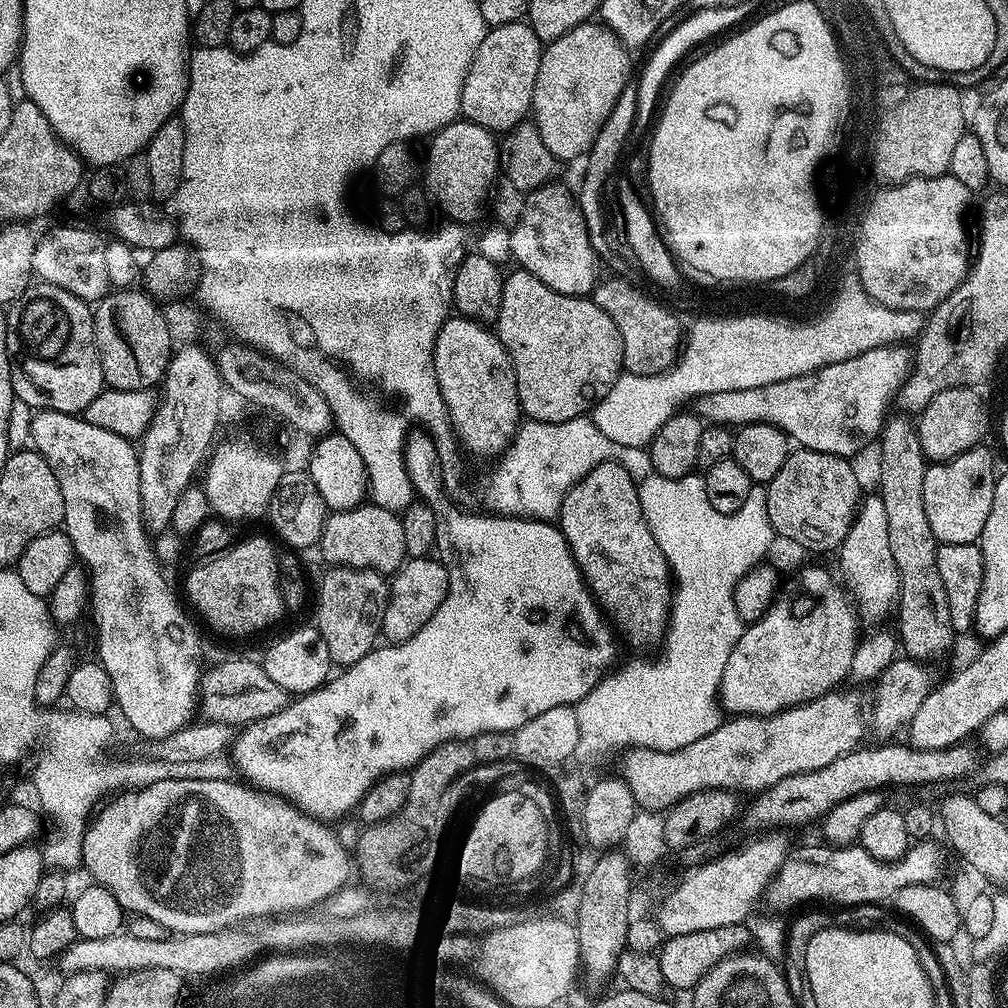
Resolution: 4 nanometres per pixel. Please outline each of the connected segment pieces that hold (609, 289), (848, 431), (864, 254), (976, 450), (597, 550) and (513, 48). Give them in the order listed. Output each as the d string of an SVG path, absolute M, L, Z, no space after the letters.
M608 278L612 280L604 280L601 279L599 283L597 283L596 287L592 289L590 293L590 299L597 304L602 310L606 310L606 314L610 314L610 318L614 322L614 326L618 326L618 334L622 334L622 354L624 355L624 367L623 369L626 370L627 368L632 368L635 372L653 372L658 368L663 368L668 362L672 359L673 349L676 347L676 321L672 320L670 316L667 316L666 312L668 310L664 304L660 305L658 301L651 300L650 297L647 296L644 292L639 292L638 289L635 288L634 285L631 284L631 279L628 278Z
M903 343L883 344L854 358L782 382L701 396L694 408L710 424L769 424L780 428L801 448L852 458L855 452L862 451L879 437L890 412L888 403L891 400L893 403L901 386L912 375L914 356L904 347Z
M950 174L936 180L928 180L928 184L908 184L908 188L897 188L893 183L892 186L896 189L896 192L887 192L885 196L880 196L880 200L876 200L876 208L872 208L872 216L868 216L868 224L864 224L864 248L860 248L860 264L864 264L864 284L868 284L868 288L872 288L872 296L880 296L880 300L884 300L884 304L896 304L895 310L899 312L905 314L928 314L931 313L933 308L937 308L964 281L964 276L968 273L970 267L970 244L968 248L968 232L964 229L964 211L968 208L970 193L966 186L962 186L962 182L958 182Z
M977 446L966 450L952 460L932 462L924 469L922 478L922 502L926 506L926 518L930 522L930 530L940 544L974 544L982 534L982 526L986 526L986 518L990 518L990 506L994 502L994 486L998 468L992 465L992 456Z
M613 460L594 466L590 474L586 474L586 478L578 481L564 496L558 527L570 546L580 573L592 589L597 604L611 617L614 624L616 619L615 627L629 632L636 640L659 641L668 627L674 584L670 579L666 558L662 550L658 550L658 542L654 542L654 534L650 534L650 526L642 514L637 481L632 480L630 474L626 474L626 470L622 470L622 466L618 466Z
M516 21L489 29L464 79L460 99L463 119L472 120L494 134L503 134L521 123L531 111L543 49L543 41L526 22Z

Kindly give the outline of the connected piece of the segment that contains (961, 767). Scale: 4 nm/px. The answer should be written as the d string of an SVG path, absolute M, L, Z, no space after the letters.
M961 742L938 750L922 750L904 744L884 744L881 748L860 746L830 762L830 766L822 770L782 778L782 782L763 791L756 816L762 823L768 824L764 826L804 824L824 817L831 808L838 806L838 802L866 790L882 790L886 784L894 783L948 784L951 780L964 780L972 771L972 775L977 771L976 752L971 748L971 743Z

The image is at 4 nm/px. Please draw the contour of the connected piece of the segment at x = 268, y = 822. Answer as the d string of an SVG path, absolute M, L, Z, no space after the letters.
M167 780L166 782L154 782L154 786L146 786L145 788L133 788L131 790L121 791L121 796L116 796L113 798L109 804L101 803L99 805L98 811L87 821L84 837L82 838L82 852L80 858L82 861L82 868L85 868L86 871L92 875L91 879L95 883L101 884L103 888L108 890L110 894L119 902L121 908L124 909L125 913L132 914L132 912L137 912L140 916L145 916L148 920L153 920L156 924L161 924L164 928L169 928L167 930L172 934L181 934L186 935L200 935L206 934L207 932L220 932L223 929L231 929L233 926L239 925L240 920L248 920L251 916L260 916L263 912L272 912L268 914L284 914L287 908L299 908L299 910L304 910L309 906L315 906L319 904L325 897L331 896L333 892L337 892L339 888L345 885L346 879L348 876L348 860L350 864L350 852L343 848L342 845L336 841L336 836L331 832L329 825L327 823L321 822L308 815L307 812L300 811L295 804L289 804L283 796L277 796L271 792L263 791L255 786L249 786L244 782L237 782L234 780Z

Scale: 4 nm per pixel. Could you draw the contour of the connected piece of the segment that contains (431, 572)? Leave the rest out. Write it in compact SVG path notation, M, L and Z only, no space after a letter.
M431 555L414 556L405 559L390 580L388 601L384 607L382 636L383 639L386 638L385 641L394 644L401 644L414 638L414 634L418 634L418 630L422 630L422 626L430 622L430 618L438 610L438 606L442 606L448 593L446 566L442 566L439 559Z

